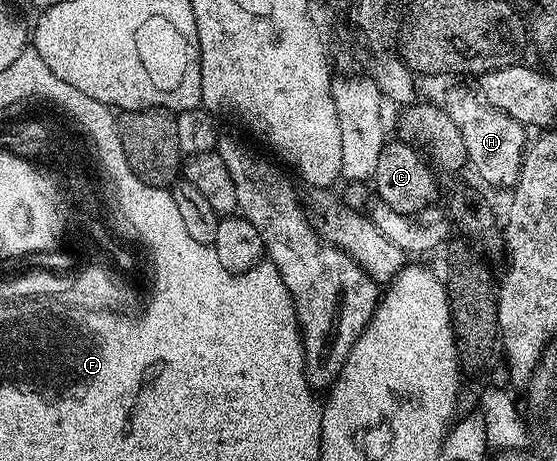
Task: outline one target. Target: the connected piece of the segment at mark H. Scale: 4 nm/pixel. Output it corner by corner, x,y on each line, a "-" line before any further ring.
455,89
445,102
448,115
453,123
457,123
461,139
465,139
470,168
475,168
480,179
491,185
514,186
519,180
519,164
523,162
523,151
529,140
528,130
517,119
505,115
500,109
492,109
482,96
472,93
467,89

